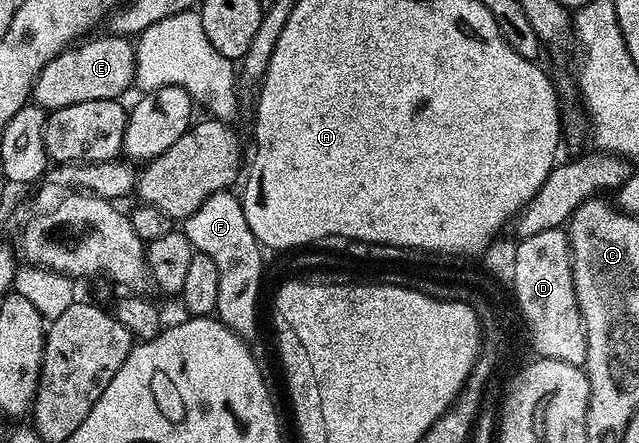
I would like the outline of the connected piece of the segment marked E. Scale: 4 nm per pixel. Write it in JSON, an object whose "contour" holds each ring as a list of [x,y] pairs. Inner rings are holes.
{"contour":[[[104,36],[82,40],[51,59],[51,63],[43,67],[43,71],[37,76],[37,82],[33,84],[32,100],[42,109],[52,111],[95,99],[111,101],[120,98],[120,93],[127,92],[137,73],[134,42],[128,37]]]}

